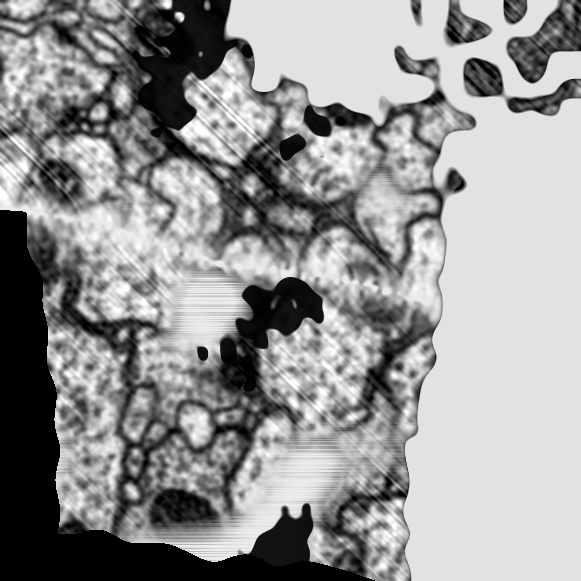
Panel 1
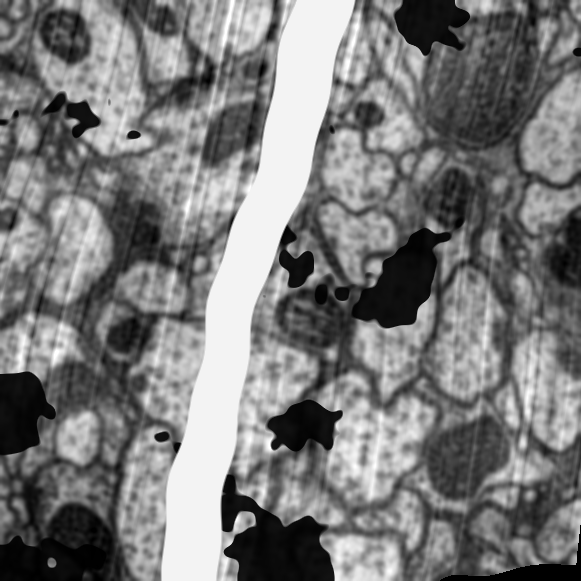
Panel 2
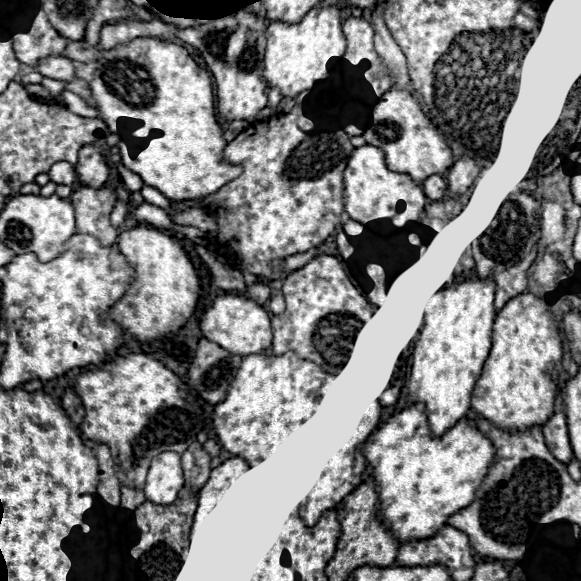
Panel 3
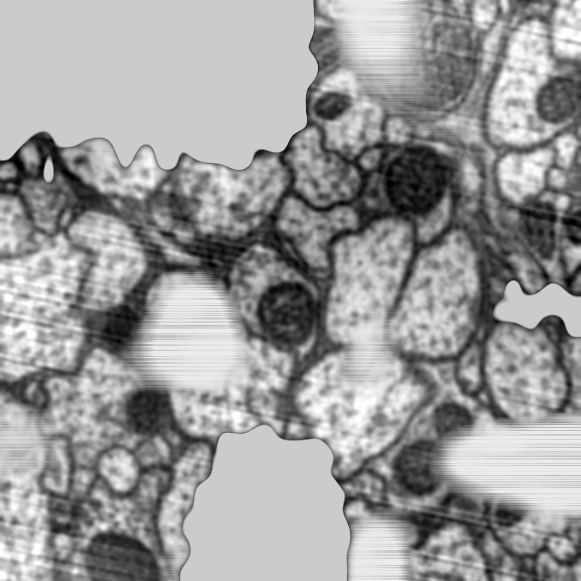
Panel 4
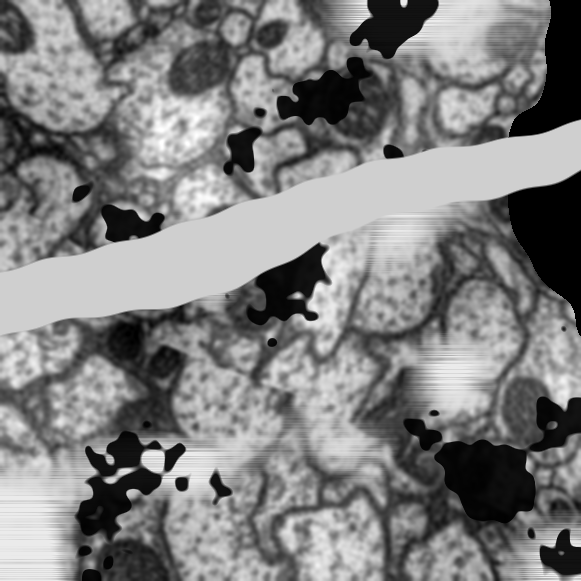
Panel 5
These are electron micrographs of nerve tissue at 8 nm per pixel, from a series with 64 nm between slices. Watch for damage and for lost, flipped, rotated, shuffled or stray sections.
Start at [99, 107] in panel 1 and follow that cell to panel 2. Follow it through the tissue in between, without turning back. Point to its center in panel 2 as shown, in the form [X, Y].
[0, 135]

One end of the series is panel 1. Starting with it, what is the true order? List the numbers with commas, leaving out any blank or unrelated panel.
1, 4, 5, 3, 2

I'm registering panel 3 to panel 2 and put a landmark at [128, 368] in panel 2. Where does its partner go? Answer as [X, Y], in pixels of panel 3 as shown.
[215, 410]

